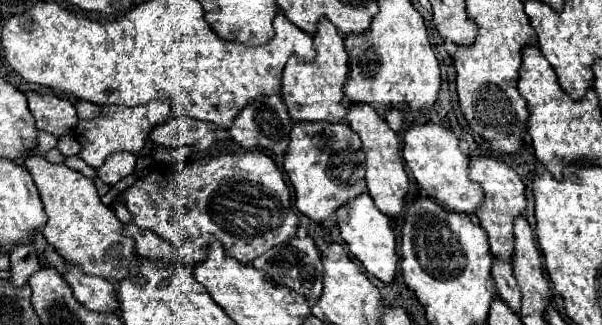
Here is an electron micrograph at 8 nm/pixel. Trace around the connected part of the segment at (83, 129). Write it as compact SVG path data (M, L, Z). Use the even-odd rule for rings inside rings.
M157 99L147 105L137 105L137 107L125 107L125 105L101 105L101 115L93 119L81 119L75 127L75 139L81 143L81 153L79 157L91 165L93 169L101 167L105 159L111 153L117 151L127 151L137 155L149 137L149 127L155 127L155 123L167 123L173 119L173 107L169 99Z

